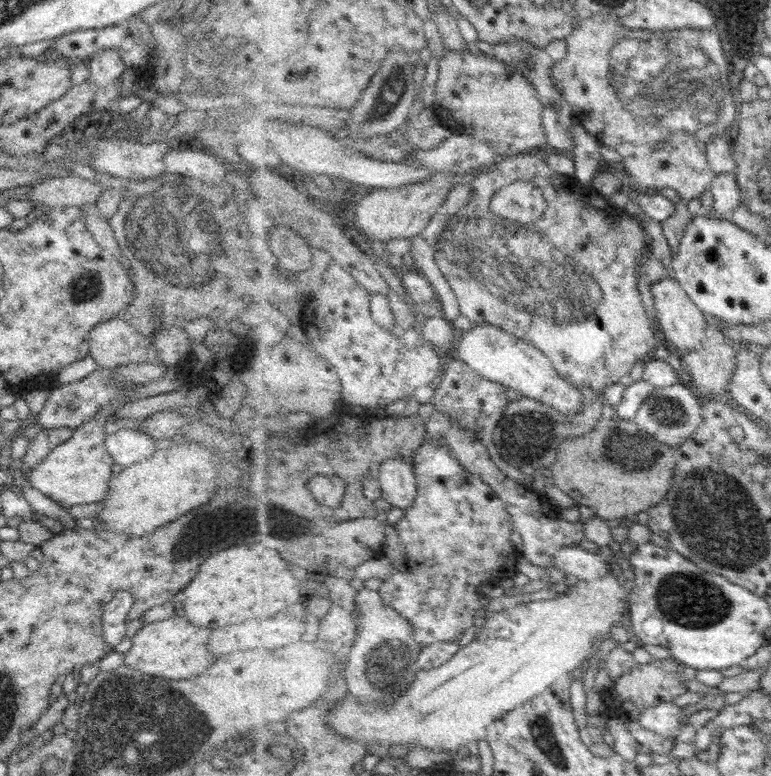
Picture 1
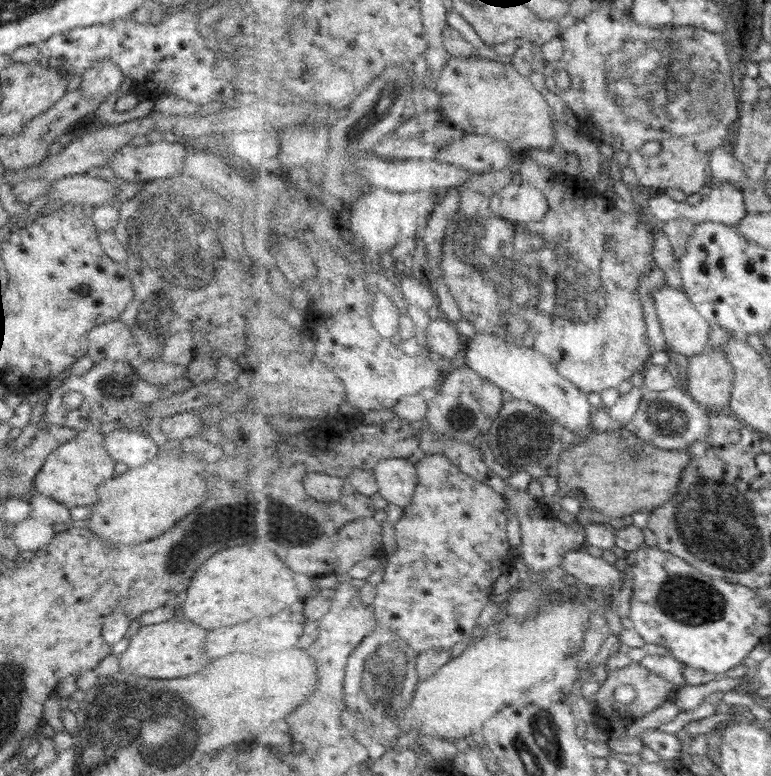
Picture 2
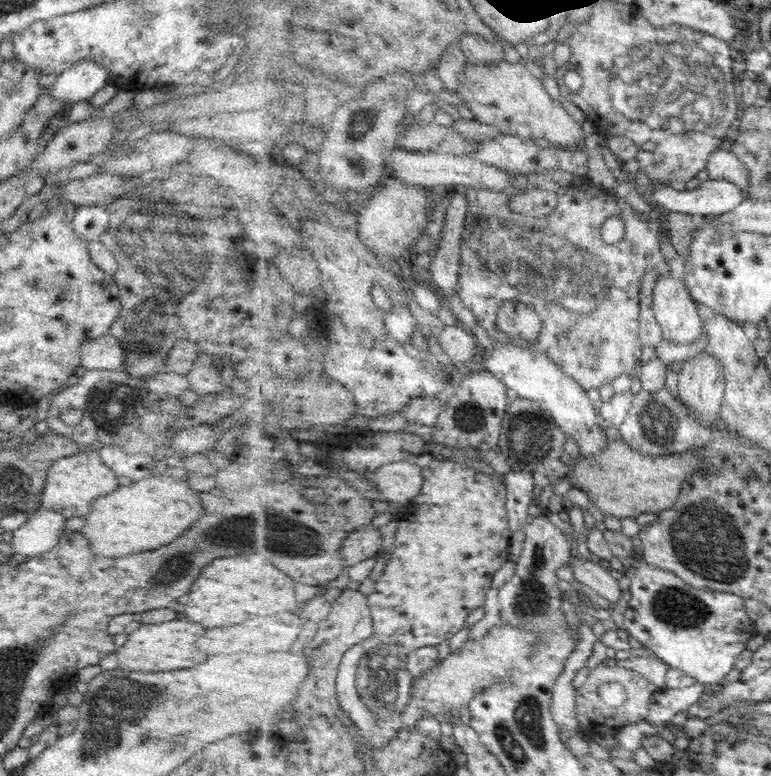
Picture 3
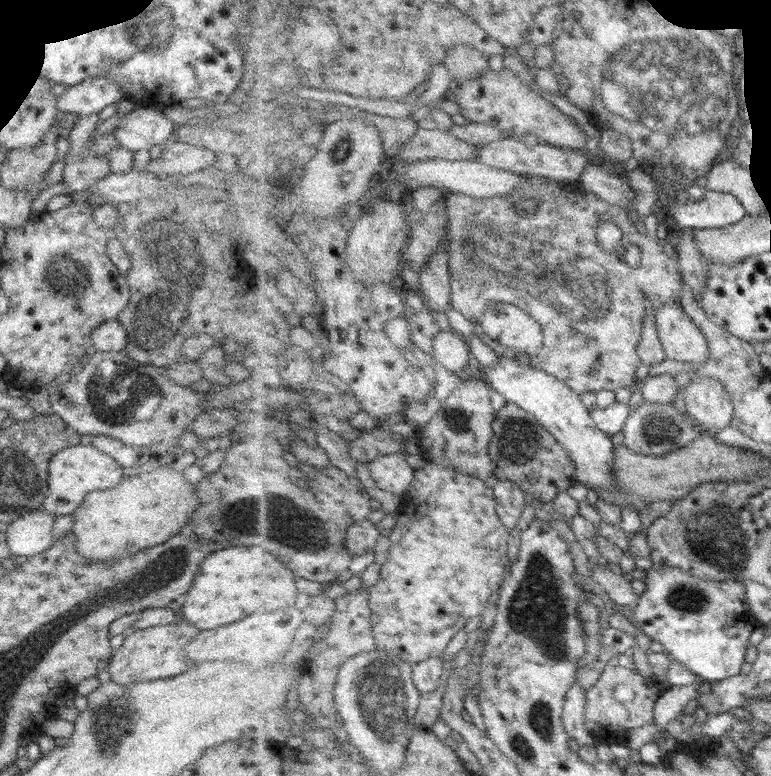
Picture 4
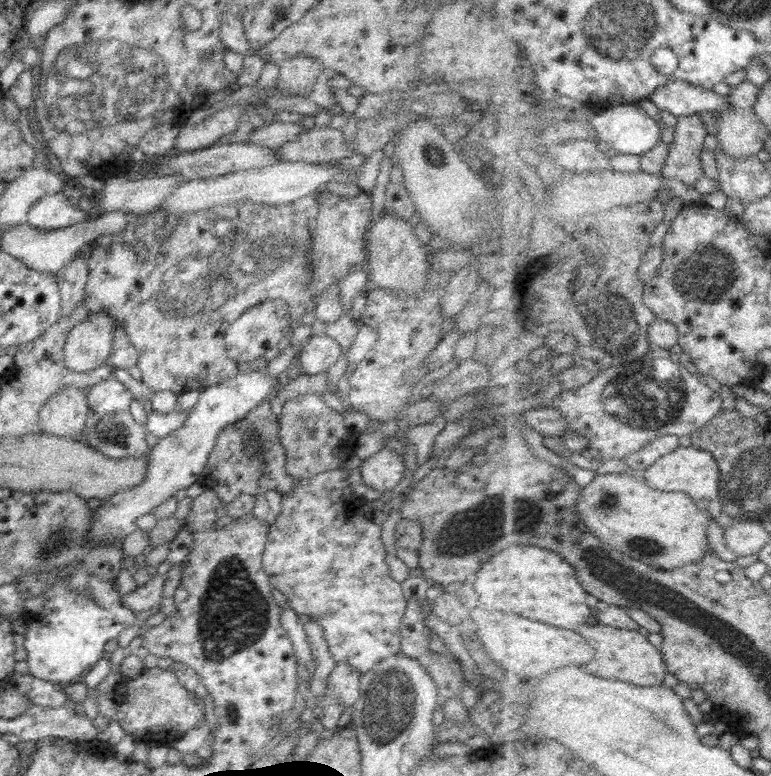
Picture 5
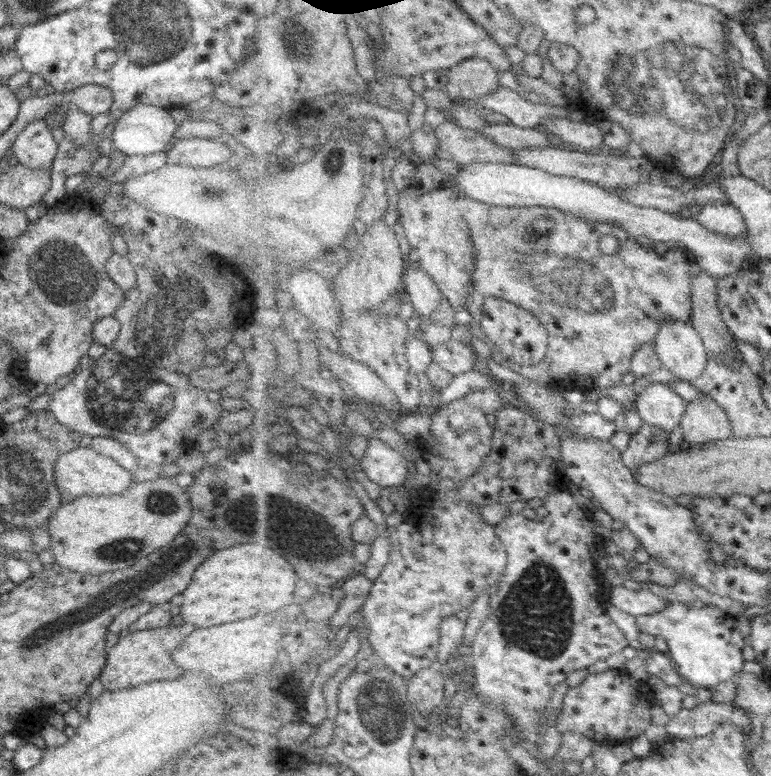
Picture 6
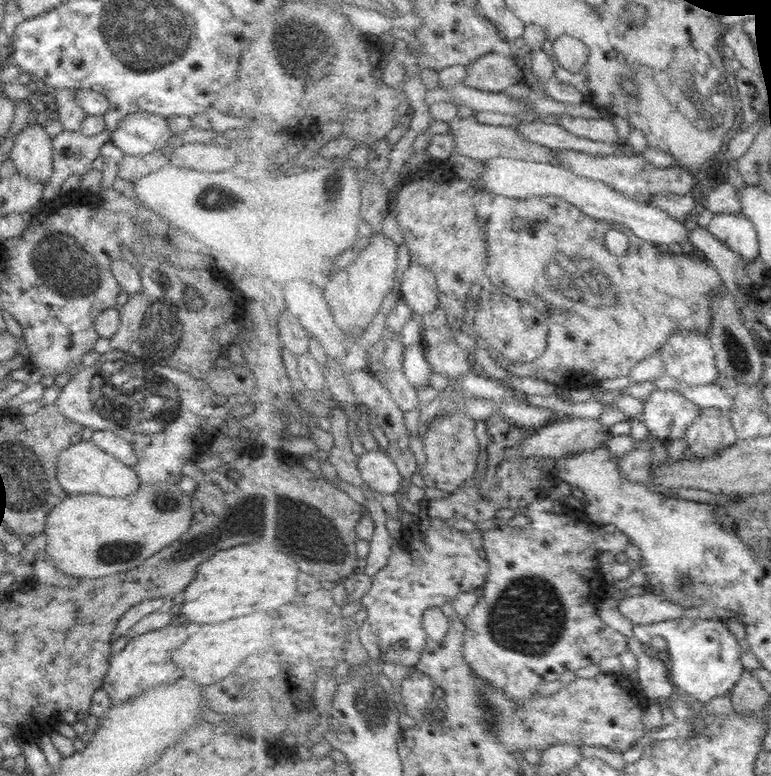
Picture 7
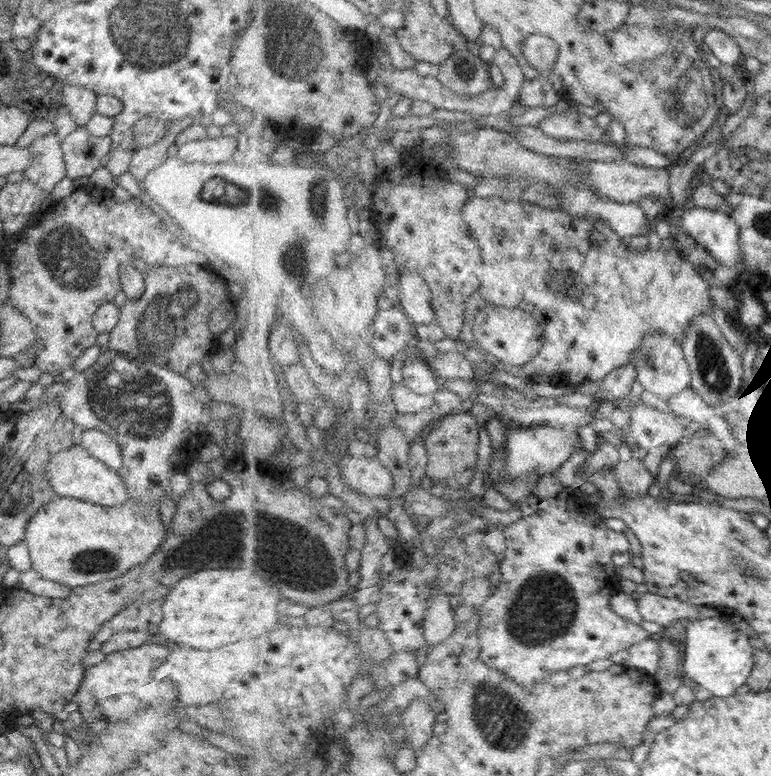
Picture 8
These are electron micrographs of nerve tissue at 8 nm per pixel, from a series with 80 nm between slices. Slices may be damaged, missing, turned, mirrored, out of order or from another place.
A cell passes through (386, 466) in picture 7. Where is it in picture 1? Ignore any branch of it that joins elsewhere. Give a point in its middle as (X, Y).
(398, 477)

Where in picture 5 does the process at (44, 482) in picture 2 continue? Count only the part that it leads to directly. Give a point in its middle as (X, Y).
(689, 470)

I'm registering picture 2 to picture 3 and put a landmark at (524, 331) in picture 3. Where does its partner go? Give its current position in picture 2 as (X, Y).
(516, 336)

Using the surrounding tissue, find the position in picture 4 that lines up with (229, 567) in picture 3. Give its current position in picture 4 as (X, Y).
(229, 559)

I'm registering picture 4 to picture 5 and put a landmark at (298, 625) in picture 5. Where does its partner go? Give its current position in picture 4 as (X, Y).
(472, 625)

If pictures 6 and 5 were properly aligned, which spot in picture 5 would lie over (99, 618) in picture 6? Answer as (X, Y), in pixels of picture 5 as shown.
(671, 618)

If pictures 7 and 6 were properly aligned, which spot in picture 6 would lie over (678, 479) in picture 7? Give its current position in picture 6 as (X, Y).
(673, 481)

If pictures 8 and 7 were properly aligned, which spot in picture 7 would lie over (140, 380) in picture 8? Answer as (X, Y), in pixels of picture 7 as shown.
(148, 382)

